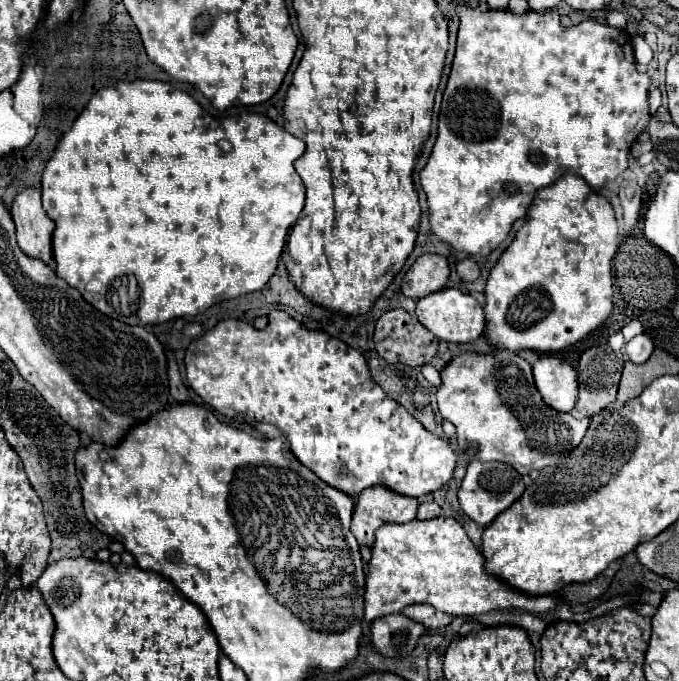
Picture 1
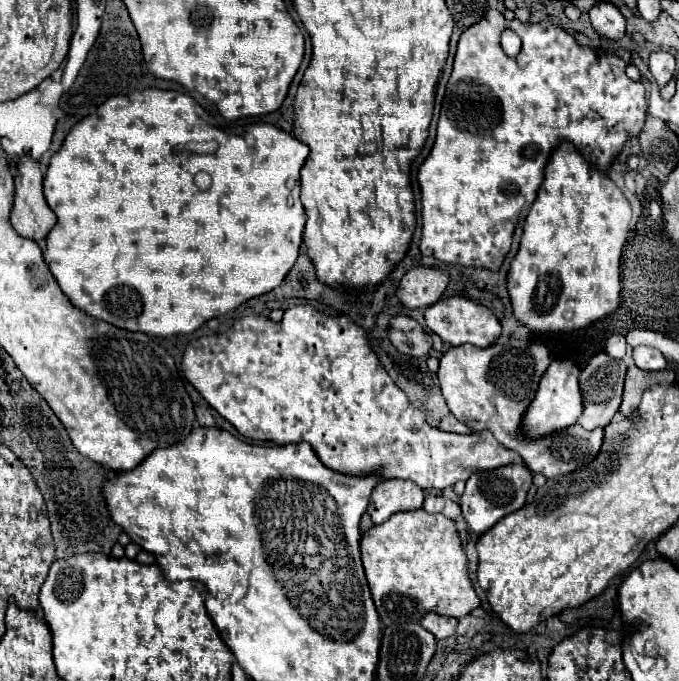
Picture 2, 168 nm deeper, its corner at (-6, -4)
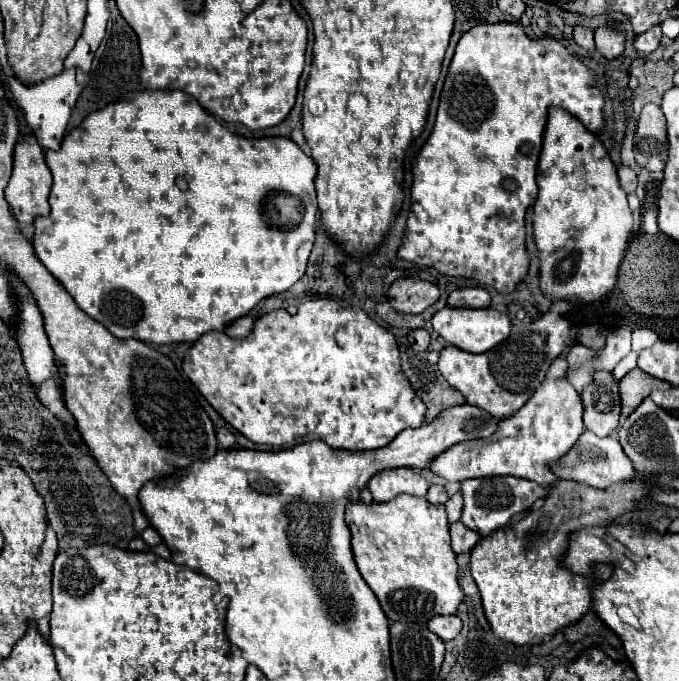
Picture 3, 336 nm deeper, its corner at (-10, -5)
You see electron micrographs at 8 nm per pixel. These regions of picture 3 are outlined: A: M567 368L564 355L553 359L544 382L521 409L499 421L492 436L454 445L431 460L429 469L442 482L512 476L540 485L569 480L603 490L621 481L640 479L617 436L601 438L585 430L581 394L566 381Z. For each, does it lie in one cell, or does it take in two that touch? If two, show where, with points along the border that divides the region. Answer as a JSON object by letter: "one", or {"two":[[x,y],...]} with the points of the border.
{"A":{"two":[[585,430],[574,445],[550,467],[560,478]]}}

